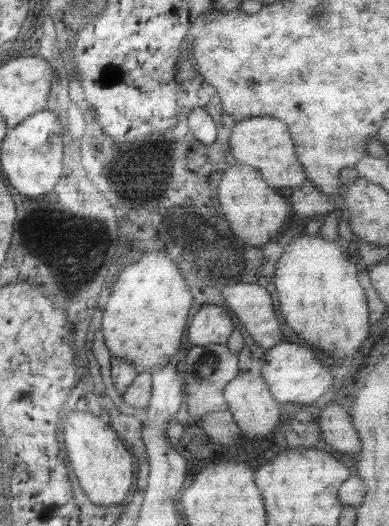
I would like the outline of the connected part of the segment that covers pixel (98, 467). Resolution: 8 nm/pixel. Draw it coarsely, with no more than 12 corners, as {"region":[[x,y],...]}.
{"region":[[71,413],[64,451],[93,505],[128,499],[133,457],[109,424]]}

